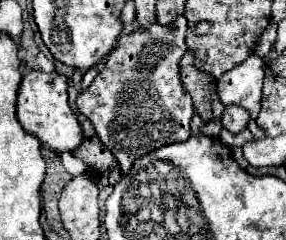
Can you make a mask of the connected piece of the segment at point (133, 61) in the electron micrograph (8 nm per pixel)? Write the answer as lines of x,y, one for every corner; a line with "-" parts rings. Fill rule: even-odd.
178,17
172,25
152,23
148,29
120,35
92,85
76,99
78,111
90,119
100,143
116,157
124,175
138,157
172,141
186,141
192,135
190,119
194,107
180,81
180,59
186,53
184,35
184,17
-
144,99
150,103
142,105
-
138,109
142,109
142,117

